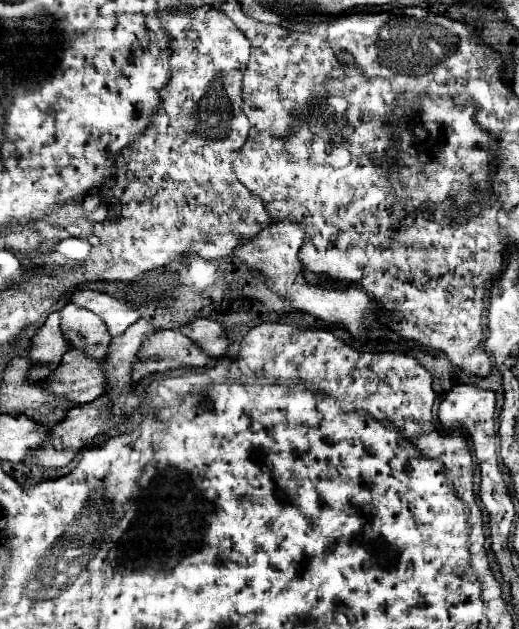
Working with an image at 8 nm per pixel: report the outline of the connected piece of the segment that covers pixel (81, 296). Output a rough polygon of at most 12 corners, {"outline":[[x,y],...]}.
{"outline":[[89,288],[71,302],[101,316],[111,336],[141,318],[137,308]]}

